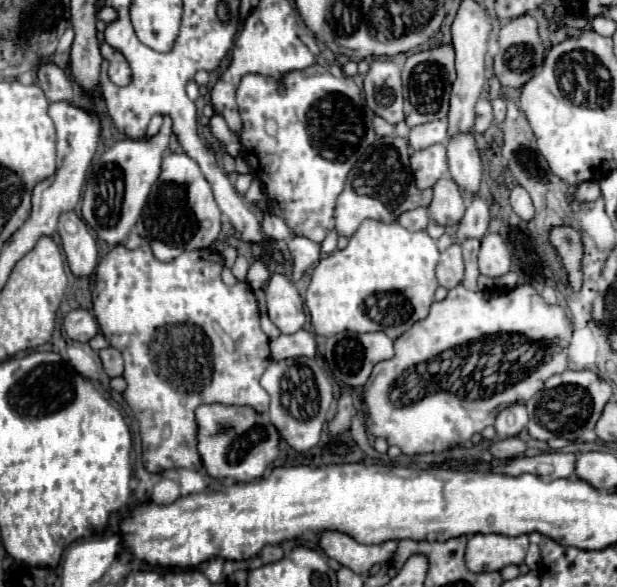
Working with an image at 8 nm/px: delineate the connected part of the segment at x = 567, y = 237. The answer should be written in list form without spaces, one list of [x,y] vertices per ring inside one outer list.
[[[559,226],[553,228],[551,232],[551,244],[557,248],[567,272],[569,272],[569,284],[579,290],[583,282],[581,274],[581,256],[583,256],[583,246],[581,246],[581,236],[577,230]]]

